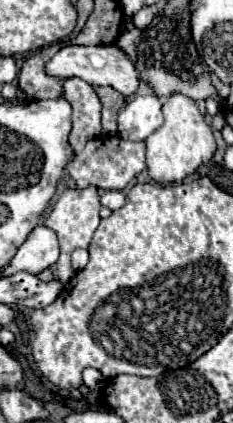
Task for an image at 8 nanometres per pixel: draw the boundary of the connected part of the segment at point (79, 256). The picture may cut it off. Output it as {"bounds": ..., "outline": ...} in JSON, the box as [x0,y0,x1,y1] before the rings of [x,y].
{"bounds":[72,249,88,271],"outline":[[[76,249],[72,253],[72,269],[80,271],[80,269],[86,267],[86,263],[88,263],[88,251],[86,249]]]}

